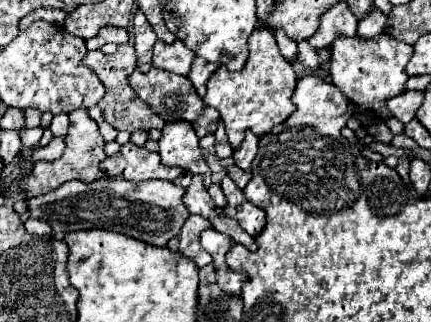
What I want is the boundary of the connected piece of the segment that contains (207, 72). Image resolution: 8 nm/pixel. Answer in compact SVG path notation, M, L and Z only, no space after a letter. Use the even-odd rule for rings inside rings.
M195 58L195 60L193 60L187 78L193 82L193 86L195 86L195 90L197 90L199 96L205 96L205 92L207 92L207 80L209 80L209 76L211 76L217 68L219 68L219 66L215 66L213 62L207 62L207 60L203 60L203 58Z

